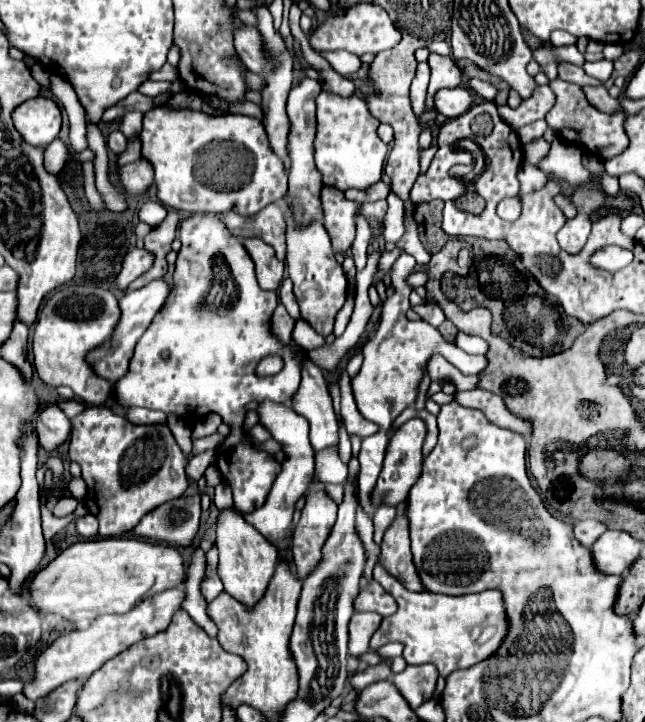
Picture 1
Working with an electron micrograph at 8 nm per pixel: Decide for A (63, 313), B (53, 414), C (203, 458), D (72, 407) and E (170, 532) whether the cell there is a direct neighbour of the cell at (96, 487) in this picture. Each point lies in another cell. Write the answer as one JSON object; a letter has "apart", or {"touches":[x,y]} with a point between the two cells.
{"A":{"touches":[93,403]},"B":{"touches":[71,430]},"C":{"touches":[185,471]},"D":{"touches":[79,412]},"E":{"touches":[151,510]}}

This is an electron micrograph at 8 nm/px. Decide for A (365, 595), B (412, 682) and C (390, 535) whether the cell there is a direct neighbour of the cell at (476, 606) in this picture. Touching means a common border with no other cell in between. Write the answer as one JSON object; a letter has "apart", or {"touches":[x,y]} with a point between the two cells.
{"A":{"touches":[387,593]},"B":{"touches":[426,664]},"C":{"touches":[397,579]}}

